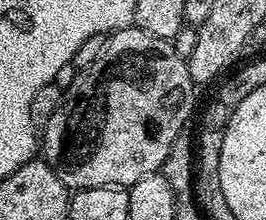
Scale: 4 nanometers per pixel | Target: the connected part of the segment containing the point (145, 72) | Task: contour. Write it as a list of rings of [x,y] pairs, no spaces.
[[[137,26],[122,27],[119,31],[112,31],[110,35],[102,40],[103,48],[95,55],[95,60],[87,68],[80,70],[76,74],[73,85],[69,85],[63,91],[63,101],[58,109],[53,113],[49,125],[41,135],[41,155],[48,165],[61,177],[61,181],[69,189],[84,191],[90,187],[121,187],[129,188],[141,177],[156,174],[162,168],[165,157],[169,157],[169,149],[173,141],[177,141],[179,135],[184,134],[187,118],[191,115],[191,110],[195,107],[195,91],[197,84],[189,77],[186,59],[177,57],[170,39],[153,37],[153,33],[145,33]]]

